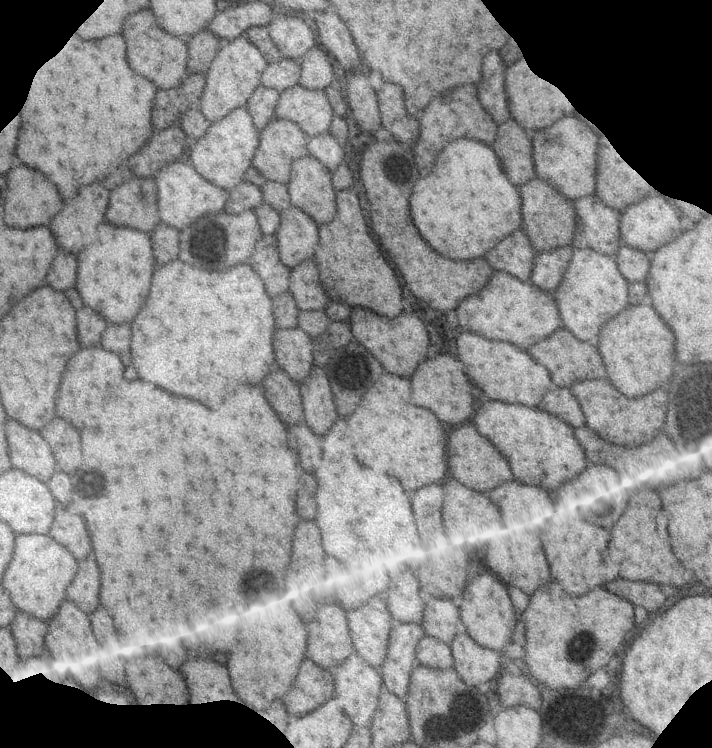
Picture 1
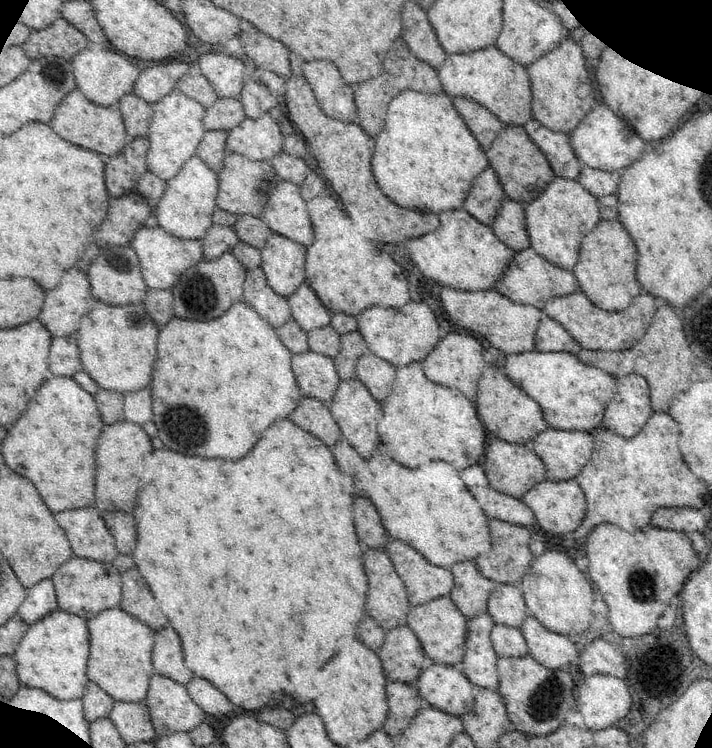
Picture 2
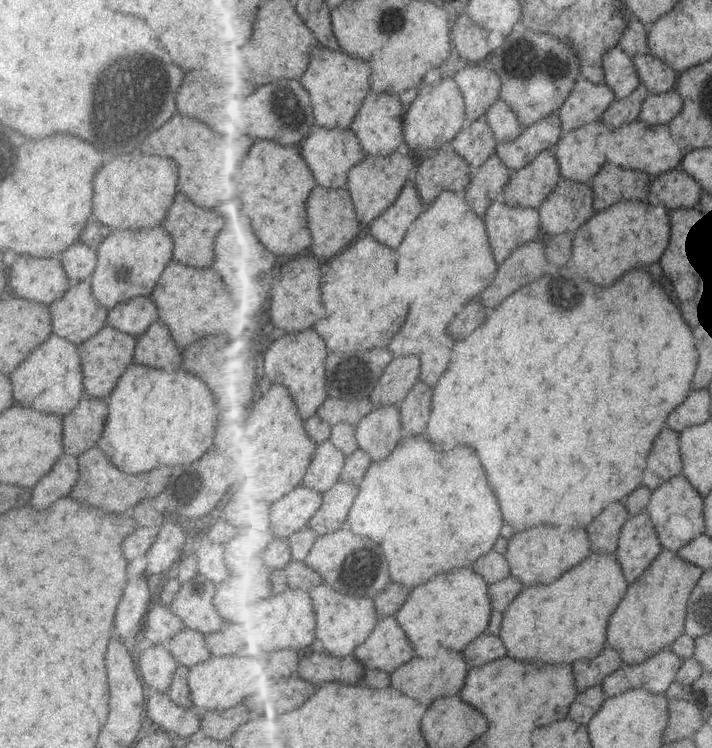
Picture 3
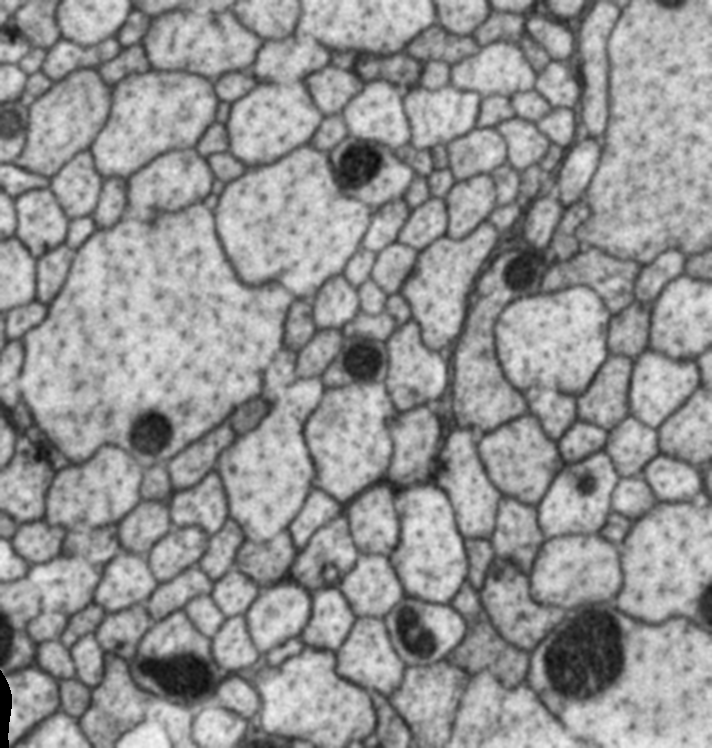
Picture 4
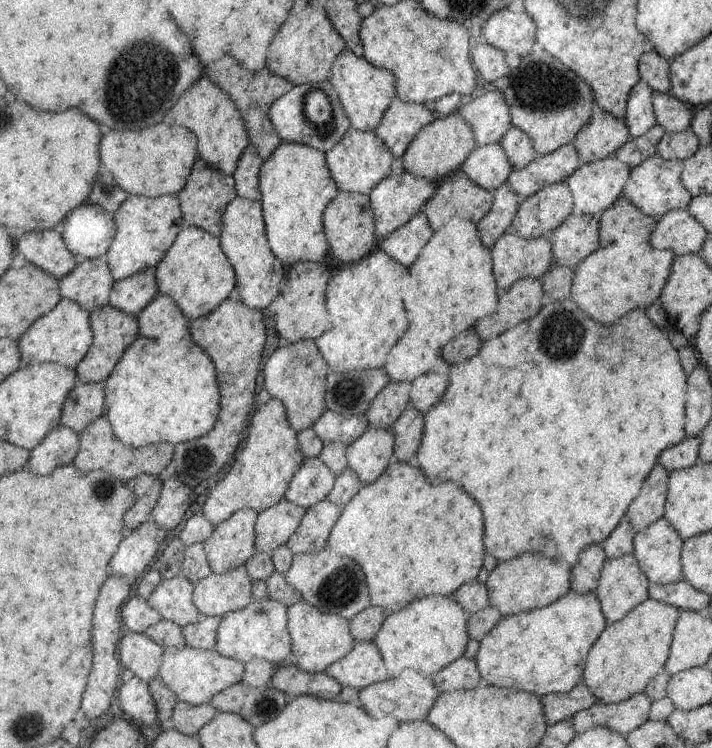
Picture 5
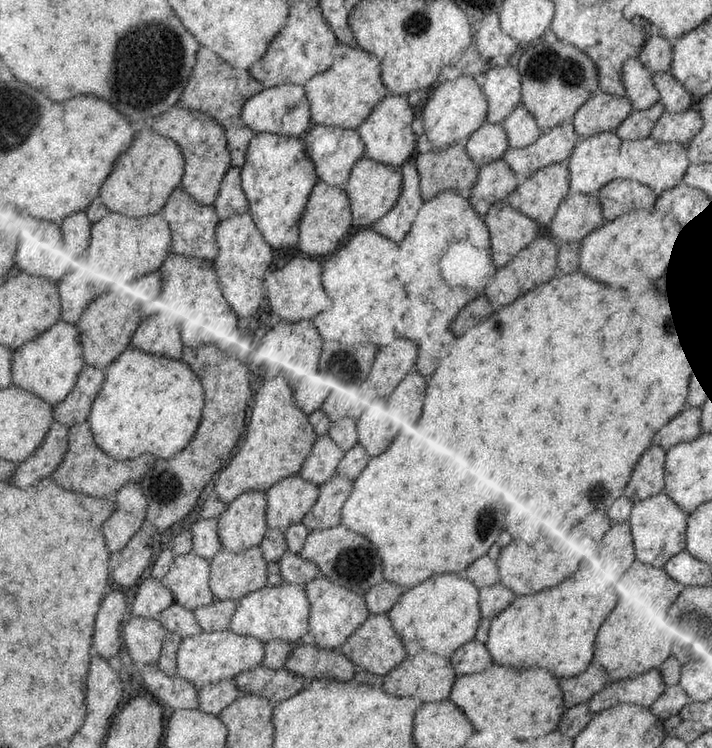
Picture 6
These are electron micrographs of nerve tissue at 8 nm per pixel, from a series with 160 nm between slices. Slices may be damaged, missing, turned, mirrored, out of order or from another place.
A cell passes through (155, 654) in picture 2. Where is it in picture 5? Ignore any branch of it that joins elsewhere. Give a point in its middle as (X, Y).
(685, 455)

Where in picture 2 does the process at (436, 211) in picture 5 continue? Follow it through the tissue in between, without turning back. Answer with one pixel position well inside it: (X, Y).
(509, 558)

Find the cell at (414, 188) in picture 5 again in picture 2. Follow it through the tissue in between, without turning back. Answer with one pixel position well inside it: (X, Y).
(512, 469)

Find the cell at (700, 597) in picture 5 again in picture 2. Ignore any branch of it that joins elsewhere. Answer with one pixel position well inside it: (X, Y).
(41, 598)

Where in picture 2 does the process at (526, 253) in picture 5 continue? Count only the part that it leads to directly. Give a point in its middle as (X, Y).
(424, 581)

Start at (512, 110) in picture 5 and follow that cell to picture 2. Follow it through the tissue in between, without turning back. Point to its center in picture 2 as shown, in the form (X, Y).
(538, 699)

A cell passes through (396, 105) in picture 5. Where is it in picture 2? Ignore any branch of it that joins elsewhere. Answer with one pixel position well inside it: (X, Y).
(559, 507)

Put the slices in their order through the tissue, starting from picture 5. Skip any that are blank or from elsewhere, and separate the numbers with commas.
5, 4, 3, 1, 6, 2

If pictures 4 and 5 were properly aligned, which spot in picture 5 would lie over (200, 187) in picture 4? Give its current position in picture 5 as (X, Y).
(500, 570)

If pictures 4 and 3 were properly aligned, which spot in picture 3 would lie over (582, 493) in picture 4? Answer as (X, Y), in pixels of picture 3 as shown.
(129, 264)

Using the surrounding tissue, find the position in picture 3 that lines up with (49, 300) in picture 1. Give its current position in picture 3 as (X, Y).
(515, 634)

